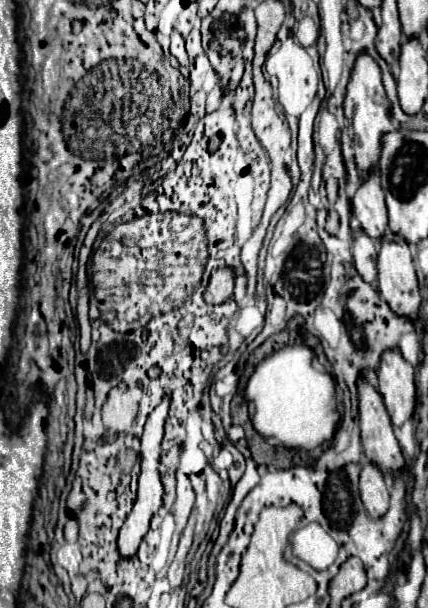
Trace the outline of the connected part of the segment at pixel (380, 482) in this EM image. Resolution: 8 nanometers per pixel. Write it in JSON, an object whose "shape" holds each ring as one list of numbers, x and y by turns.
{"shape":[[370,461,364,463,360,473,360,495,362,495,364,507,374,519,382,517,388,511,390,491,388,491,386,475,384,471,380,471,380,467,376,467]]}

